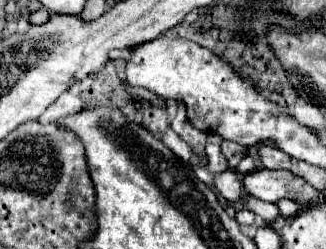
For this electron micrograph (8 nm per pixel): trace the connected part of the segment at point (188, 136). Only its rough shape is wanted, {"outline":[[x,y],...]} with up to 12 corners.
{"outline":[[177,107],[173,129],[199,157],[205,157],[207,133],[187,121]]}

